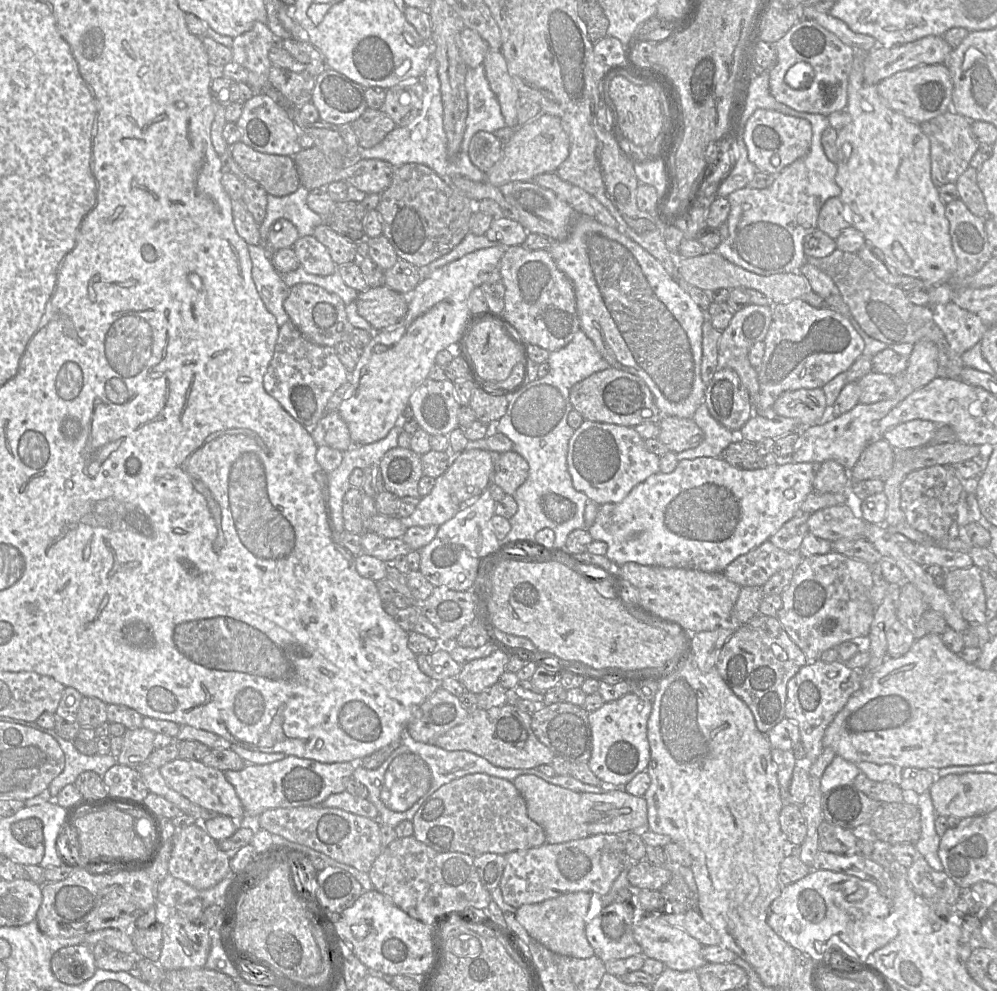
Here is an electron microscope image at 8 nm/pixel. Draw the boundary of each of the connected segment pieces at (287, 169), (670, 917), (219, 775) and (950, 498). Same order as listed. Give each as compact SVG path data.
M242 141L231 145L230 155L267 194L287 196L301 185L293 157L262 153Z
M689 910L680 914L666 914L661 912L646 912L646 914L659 915L668 924L678 927L698 940L703 946L720 944L720 937L700 915L697 910Z
M177 758L159 768L162 777L169 787L186 797L189 801L214 813L226 815L239 823L245 823L242 803L223 771L206 766L202 761Z
M935 465L914 470L905 477L900 490L900 507L905 514L906 523L935 540L948 539L959 499L965 490L965 482L959 477L954 466Z

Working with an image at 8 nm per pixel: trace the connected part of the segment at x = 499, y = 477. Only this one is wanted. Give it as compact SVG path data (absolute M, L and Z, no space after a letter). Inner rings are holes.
M513 450L491 453L495 457L493 483L501 487L506 494L513 495L528 477L529 464L527 460Z

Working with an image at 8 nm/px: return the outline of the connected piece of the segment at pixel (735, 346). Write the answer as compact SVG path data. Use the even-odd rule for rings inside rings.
M749 304L733 314L729 325L721 332L721 338L718 342L717 369L731 368L738 374L742 384L749 393L753 407L758 403L759 382L757 369L751 365L748 353L753 344L764 341L771 320L772 308L769 306Z

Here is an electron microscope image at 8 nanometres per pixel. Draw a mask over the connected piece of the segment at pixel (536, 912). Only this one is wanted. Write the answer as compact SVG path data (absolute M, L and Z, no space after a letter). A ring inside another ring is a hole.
M593 892L564 893L539 903L524 904L516 908L515 916L531 937L549 950L576 958L589 958L594 950L585 934L586 916Z

